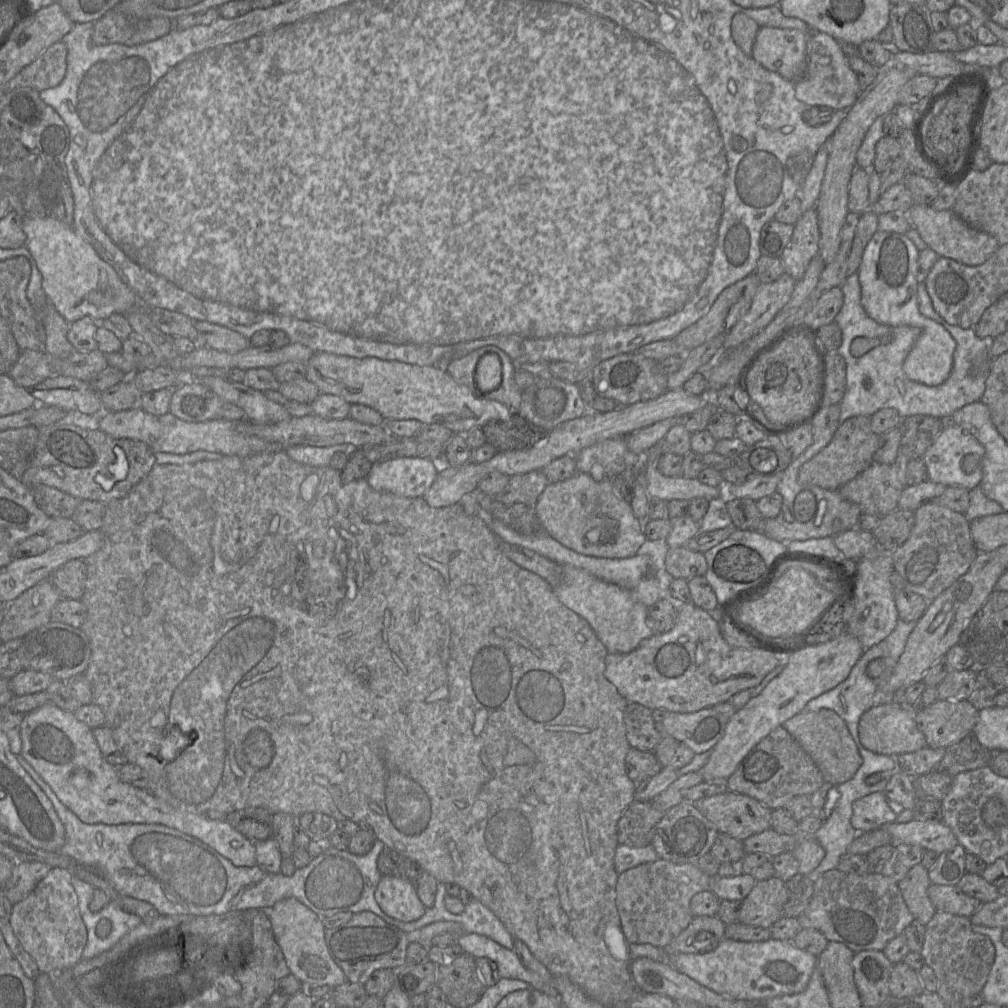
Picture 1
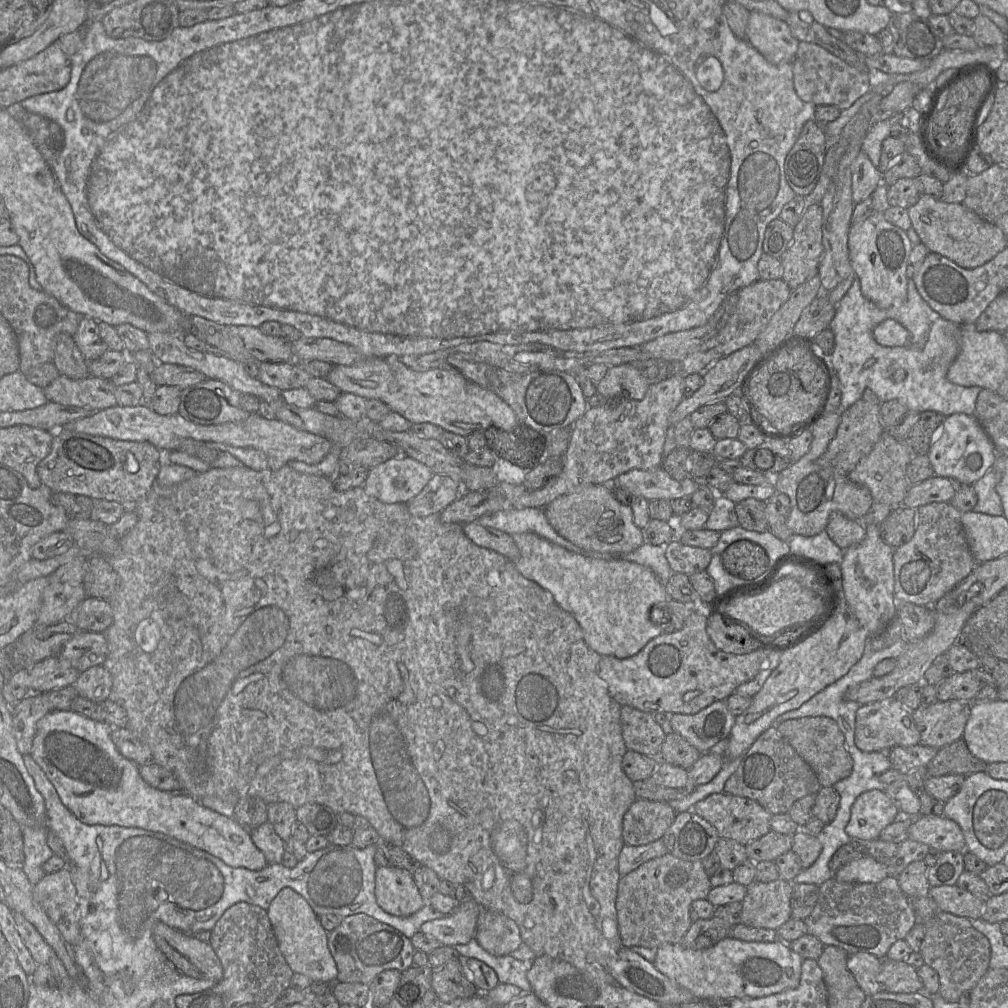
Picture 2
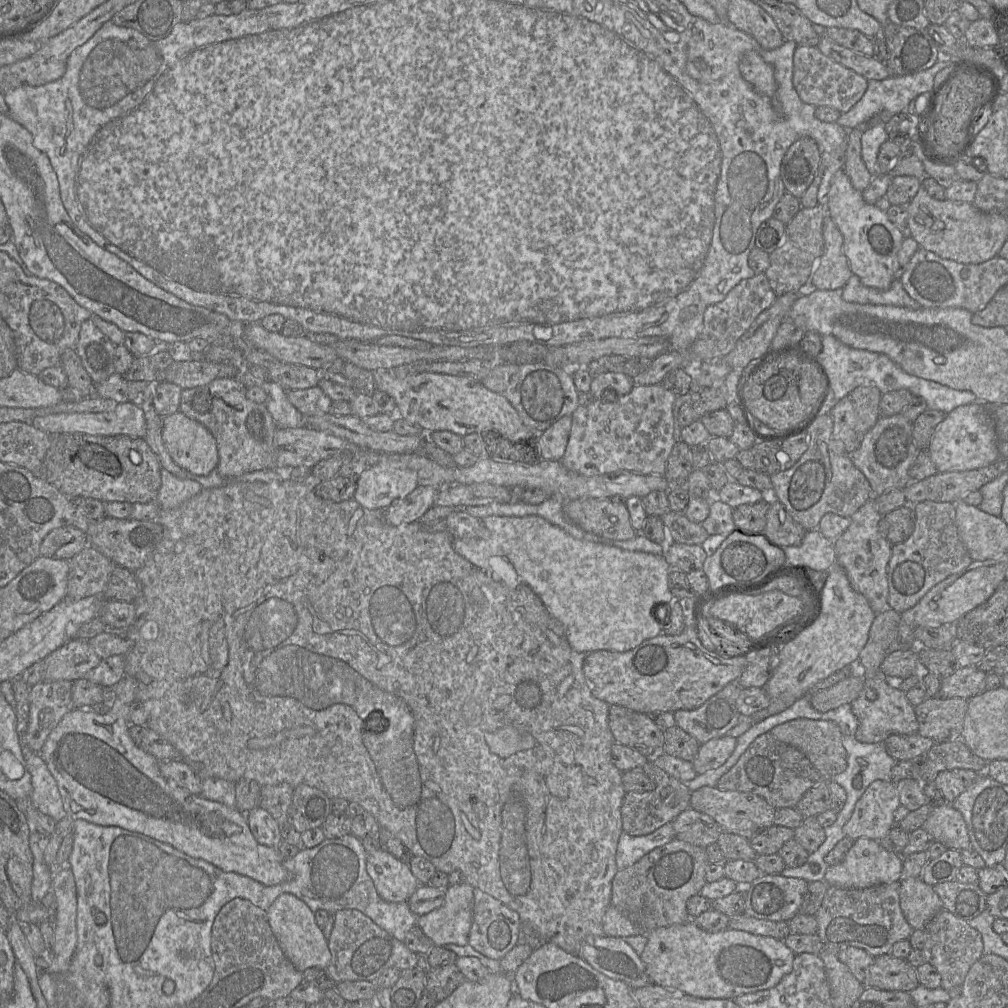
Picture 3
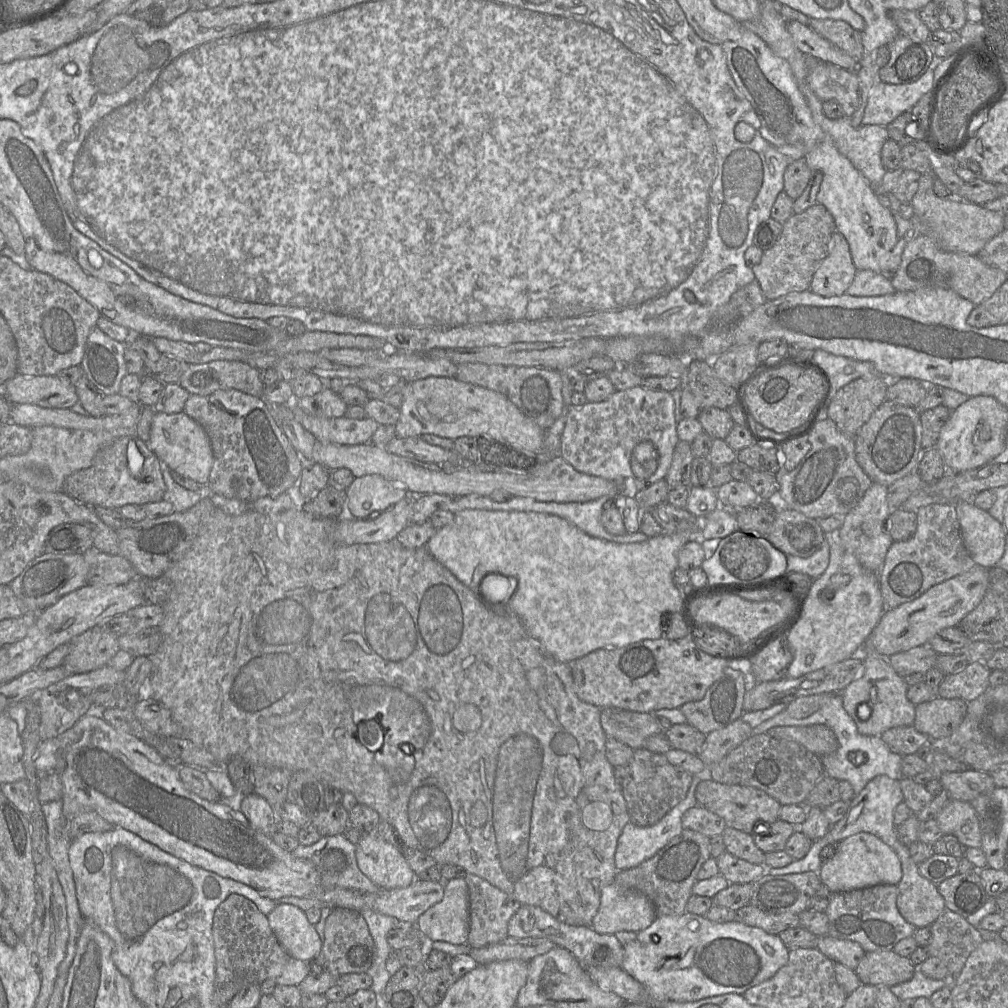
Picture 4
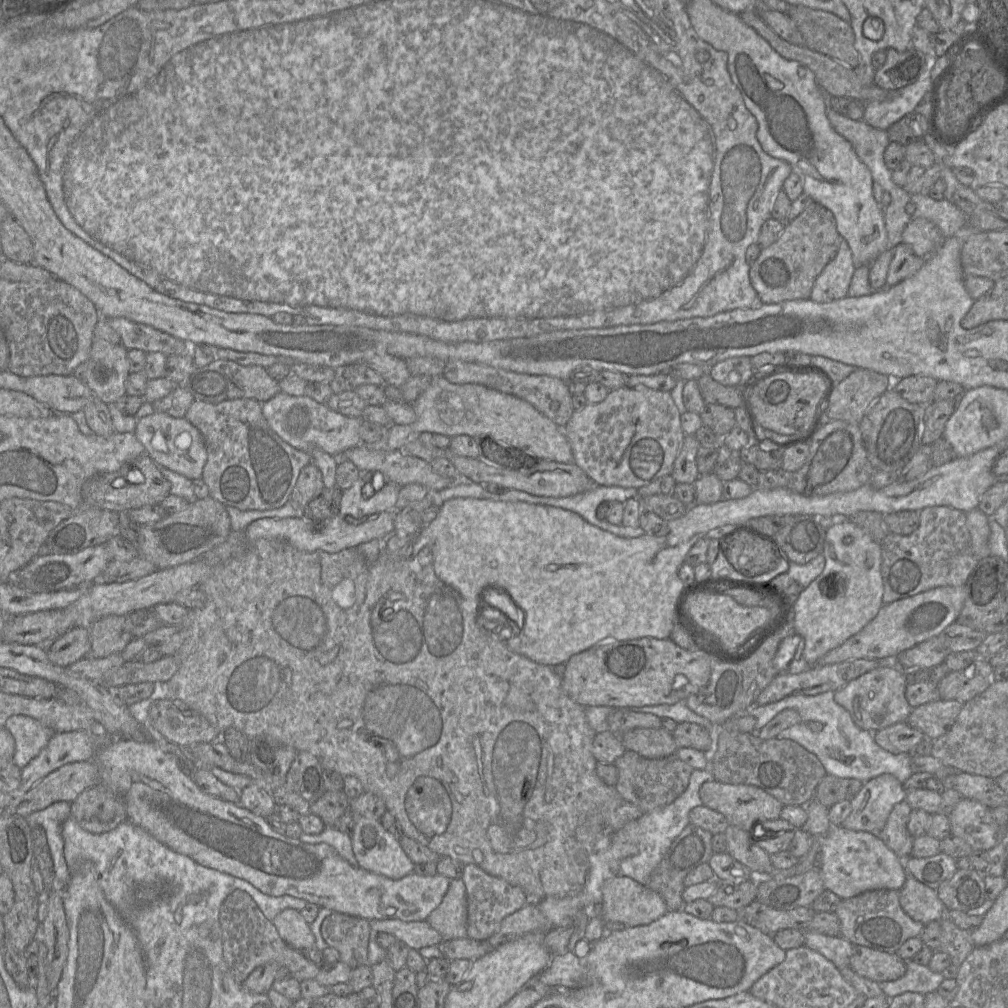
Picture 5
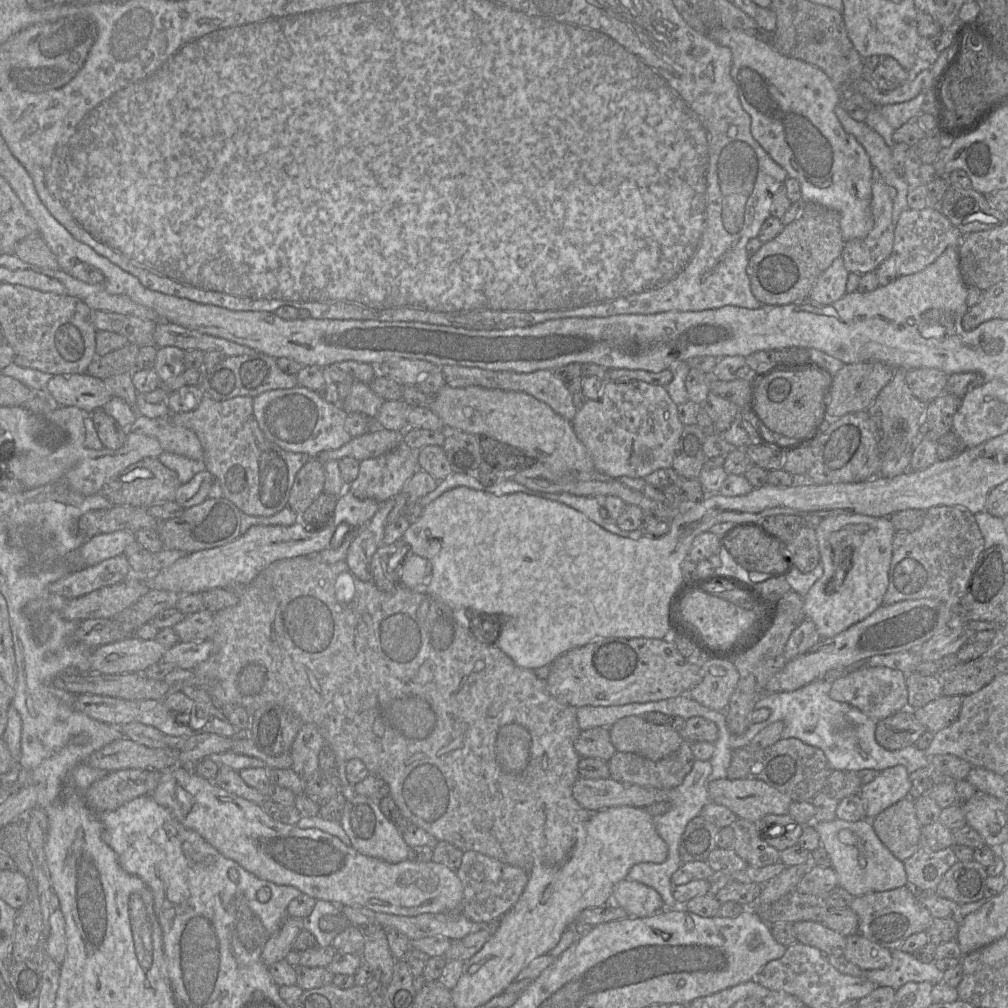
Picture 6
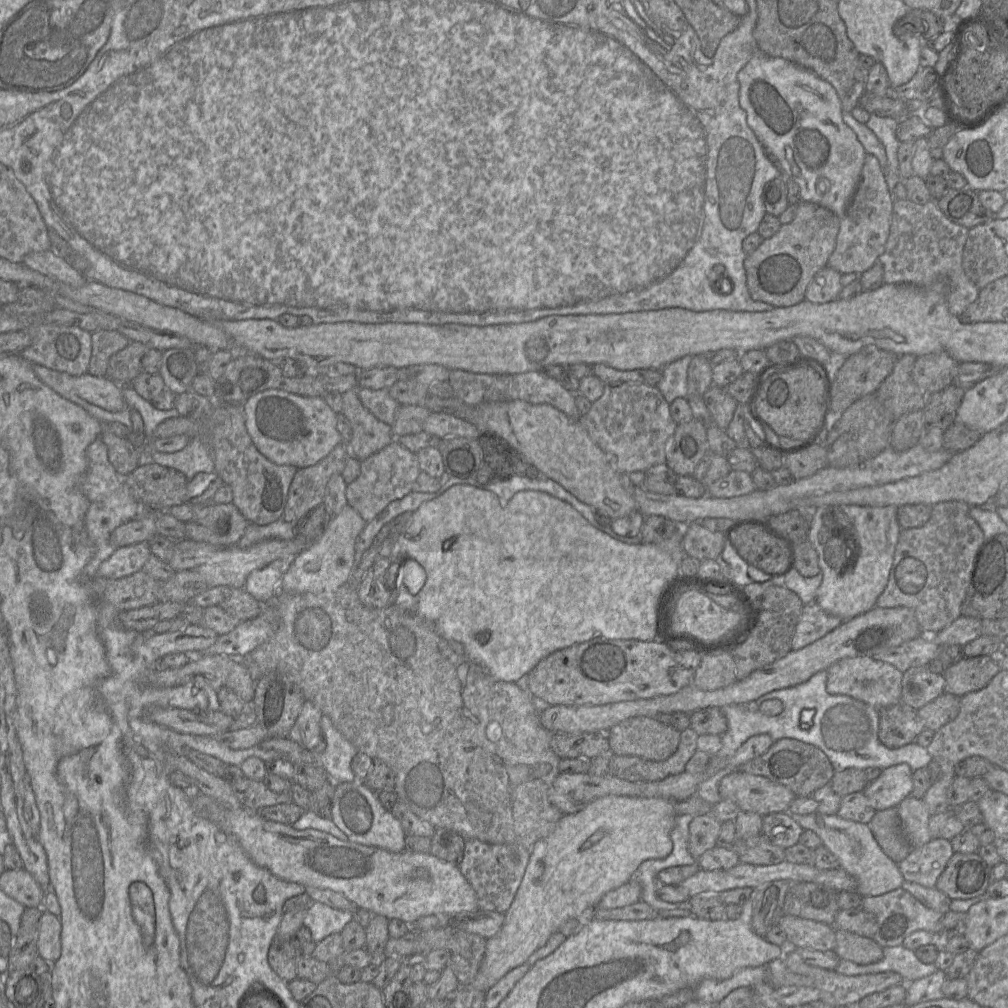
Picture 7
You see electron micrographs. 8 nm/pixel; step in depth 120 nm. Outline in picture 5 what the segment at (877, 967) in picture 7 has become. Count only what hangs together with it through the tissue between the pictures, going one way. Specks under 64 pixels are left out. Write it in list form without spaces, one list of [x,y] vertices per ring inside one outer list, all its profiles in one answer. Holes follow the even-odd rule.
[[[912,959],[904,961],[906,972],[902,977],[893,981],[877,982],[889,999],[904,992],[917,992],[926,995],[937,991],[945,979],[942,973],[934,972],[926,965],[918,964]]]

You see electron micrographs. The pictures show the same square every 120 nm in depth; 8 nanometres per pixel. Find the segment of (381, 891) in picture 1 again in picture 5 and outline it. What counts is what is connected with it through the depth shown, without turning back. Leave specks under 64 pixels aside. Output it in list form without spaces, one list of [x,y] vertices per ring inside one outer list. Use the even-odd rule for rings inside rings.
[[[359,816],[351,835],[353,851],[361,868],[400,879],[414,871],[414,863],[380,820]]]

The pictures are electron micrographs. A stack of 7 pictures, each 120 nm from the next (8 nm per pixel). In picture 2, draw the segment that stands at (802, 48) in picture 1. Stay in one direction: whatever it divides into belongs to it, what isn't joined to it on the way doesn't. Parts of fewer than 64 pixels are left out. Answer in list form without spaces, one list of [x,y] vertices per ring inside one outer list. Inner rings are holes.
[[[750,11],[746,40],[771,64],[792,62],[800,43],[783,20]]]

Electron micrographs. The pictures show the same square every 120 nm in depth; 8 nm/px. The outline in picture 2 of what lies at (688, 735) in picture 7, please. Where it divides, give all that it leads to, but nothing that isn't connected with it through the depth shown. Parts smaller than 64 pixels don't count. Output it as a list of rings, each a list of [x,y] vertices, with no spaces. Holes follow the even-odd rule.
[[[636,798],[622,817],[623,842],[644,845],[662,839],[676,815],[667,802]]]

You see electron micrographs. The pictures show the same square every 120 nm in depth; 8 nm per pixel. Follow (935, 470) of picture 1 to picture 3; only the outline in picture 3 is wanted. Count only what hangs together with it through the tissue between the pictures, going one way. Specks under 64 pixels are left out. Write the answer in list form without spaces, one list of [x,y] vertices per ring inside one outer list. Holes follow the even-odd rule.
[[[980,401],[955,408],[946,414],[944,420],[937,427],[927,449],[938,472],[963,472],[986,467],[994,463],[999,457],[994,422],[988,406]]]

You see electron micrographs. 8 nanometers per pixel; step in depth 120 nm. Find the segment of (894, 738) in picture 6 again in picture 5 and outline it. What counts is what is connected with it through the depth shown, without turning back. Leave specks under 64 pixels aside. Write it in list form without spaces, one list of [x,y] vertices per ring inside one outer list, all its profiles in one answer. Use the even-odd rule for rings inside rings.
[[[907,721],[898,722],[875,732],[875,742],[884,750],[892,754],[911,753],[912,749],[921,742],[924,734],[913,727]]]

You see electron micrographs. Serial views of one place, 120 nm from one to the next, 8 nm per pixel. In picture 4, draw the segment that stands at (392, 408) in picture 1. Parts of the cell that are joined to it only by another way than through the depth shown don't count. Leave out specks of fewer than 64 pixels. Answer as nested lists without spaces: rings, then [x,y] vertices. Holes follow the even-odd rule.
[[[430,376],[424,379],[408,382],[406,384],[404,390],[404,399],[402,402],[400,410],[400,417],[398,422],[395,424],[395,432],[396,438],[408,438],[414,436],[422,436],[424,434],[435,434],[437,436],[451,438],[453,440],[462,437],[462,436],[470,436],[470,437],[478,437],[480,435],[492,437],[506,445],[513,447],[516,450],[520,450],[522,452],[533,452],[533,453],[542,453],[543,456],[543,440],[544,440],[544,431],[535,421],[526,416],[512,401],[510,401],[507,397],[498,393],[492,389],[487,389],[480,385],[475,385],[467,382],[463,382],[458,380],[456,377],[436,377]]]

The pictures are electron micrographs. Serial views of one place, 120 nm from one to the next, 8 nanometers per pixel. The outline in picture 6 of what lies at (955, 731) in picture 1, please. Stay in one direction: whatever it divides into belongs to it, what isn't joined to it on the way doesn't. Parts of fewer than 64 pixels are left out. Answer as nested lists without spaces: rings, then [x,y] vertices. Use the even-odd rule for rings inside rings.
[[[941,695],[926,705],[912,710],[915,719],[926,731],[936,733],[953,724],[960,713],[961,696]]]

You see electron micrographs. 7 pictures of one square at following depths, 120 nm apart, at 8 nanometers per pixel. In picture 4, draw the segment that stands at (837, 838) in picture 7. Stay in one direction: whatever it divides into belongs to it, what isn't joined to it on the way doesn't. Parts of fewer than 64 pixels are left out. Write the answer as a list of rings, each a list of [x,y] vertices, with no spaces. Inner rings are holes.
[[[860,832],[838,843],[832,859],[819,870],[821,883],[833,893],[867,888],[875,885],[898,885],[903,877],[902,865],[896,852],[877,836]]]

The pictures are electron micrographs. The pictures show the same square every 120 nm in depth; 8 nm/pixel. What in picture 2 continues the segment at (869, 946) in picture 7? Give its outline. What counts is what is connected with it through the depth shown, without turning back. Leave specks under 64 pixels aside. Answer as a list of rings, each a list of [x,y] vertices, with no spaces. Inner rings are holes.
[[[883,959],[878,982],[882,990],[891,993],[914,993],[923,991],[923,983],[917,969],[905,960]]]

